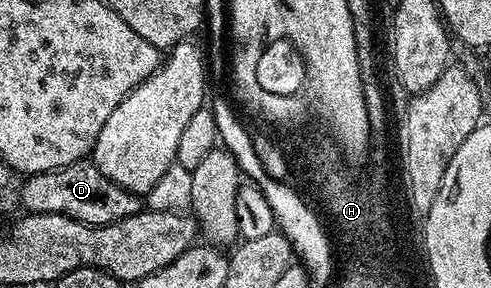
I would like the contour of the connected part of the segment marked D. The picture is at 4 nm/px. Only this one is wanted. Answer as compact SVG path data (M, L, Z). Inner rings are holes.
M91 160L26 175L18 187L17 198L21 206L23 202L22 209L28 214L64 214L90 226L104 226L128 218L130 214L138 214L141 209L140 199L136 195L113 184L113 180L105 177Z

